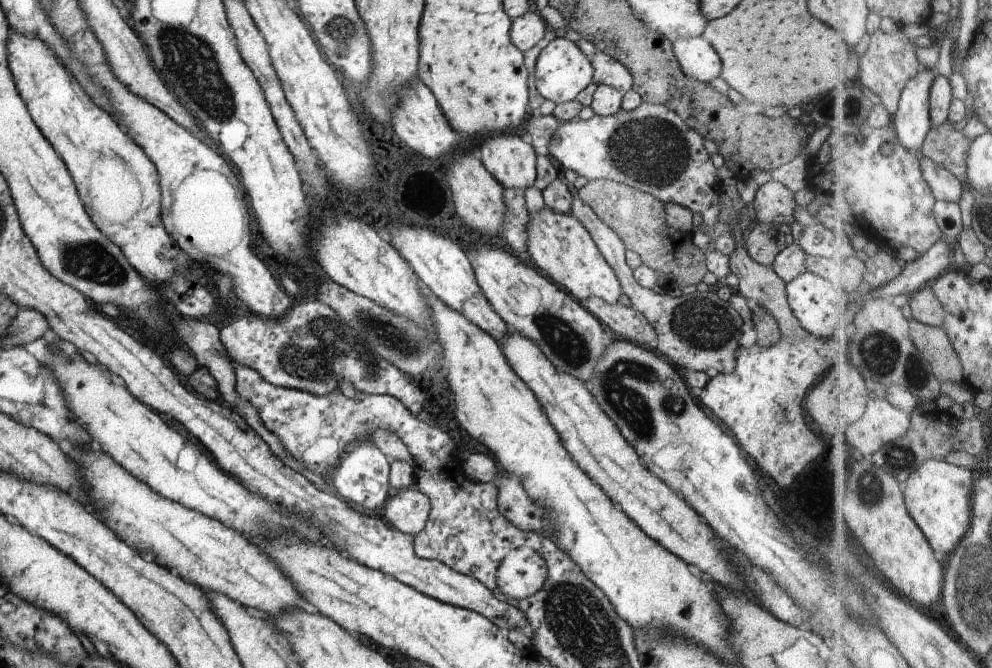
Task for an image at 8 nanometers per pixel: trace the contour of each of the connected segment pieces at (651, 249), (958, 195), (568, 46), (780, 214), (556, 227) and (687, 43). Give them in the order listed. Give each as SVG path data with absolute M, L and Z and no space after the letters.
M610 179L591 180L575 191L625 244L637 252L642 263L656 273L657 285L667 291L699 284L708 272L705 253L692 241L691 232L676 230L667 225L665 204L650 193Z
M925 155L923 160L923 169L928 182L933 186L934 192L940 201L958 201L962 200L964 190L969 186L956 176L945 164Z
M556 37L542 49L537 58L535 83L538 92L544 98L560 104L576 99L578 94L592 83L593 74L594 67L591 61L580 51L576 43L566 38Z
M770 180L758 187L751 204L751 212L761 224L791 224L795 221L795 192L783 184Z
M544 206L540 212L529 212L527 221L525 247L534 262L532 265L539 268L539 272L544 272L579 302L597 296L606 302L618 303L618 297L623 293L618 277L588 230L571 212L562 214Z
M704 37L680 39L672 45L674 56L686 76L703 83L712 83L721 76L721 58Z

